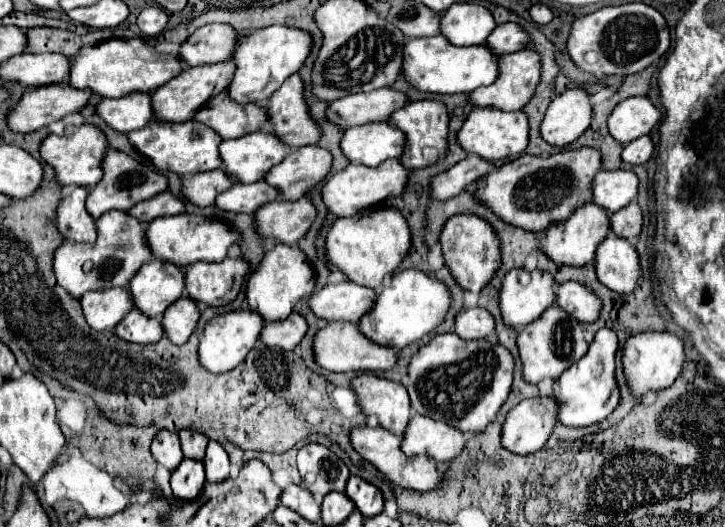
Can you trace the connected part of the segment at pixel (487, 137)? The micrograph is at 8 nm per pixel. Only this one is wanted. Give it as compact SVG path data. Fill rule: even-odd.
M473 109L467 115L461 129L457 131L457 141L469 155L477 155L485 161L507 161L525 151L529 141L527 131L529 125L527 125L527 115L523 111L503 113L499 109Z

